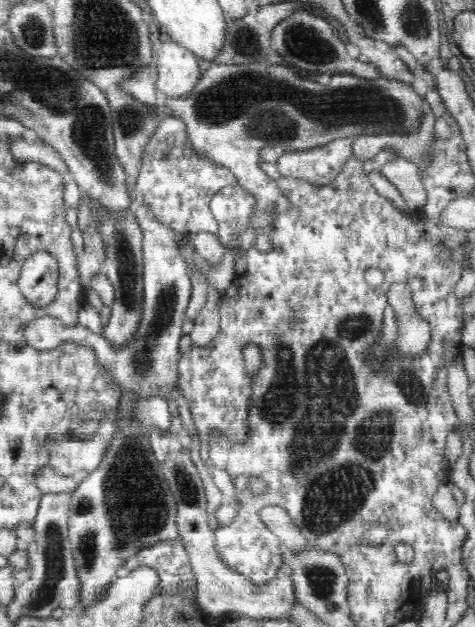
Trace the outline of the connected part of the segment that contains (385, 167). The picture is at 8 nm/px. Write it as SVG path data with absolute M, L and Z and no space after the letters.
M384 147L373 159L363 162L361 166L365 174L380 170L381 174L401 192L409 209L423 209L428 195L420 178L420 167L415 162L397 157L397 152Z

